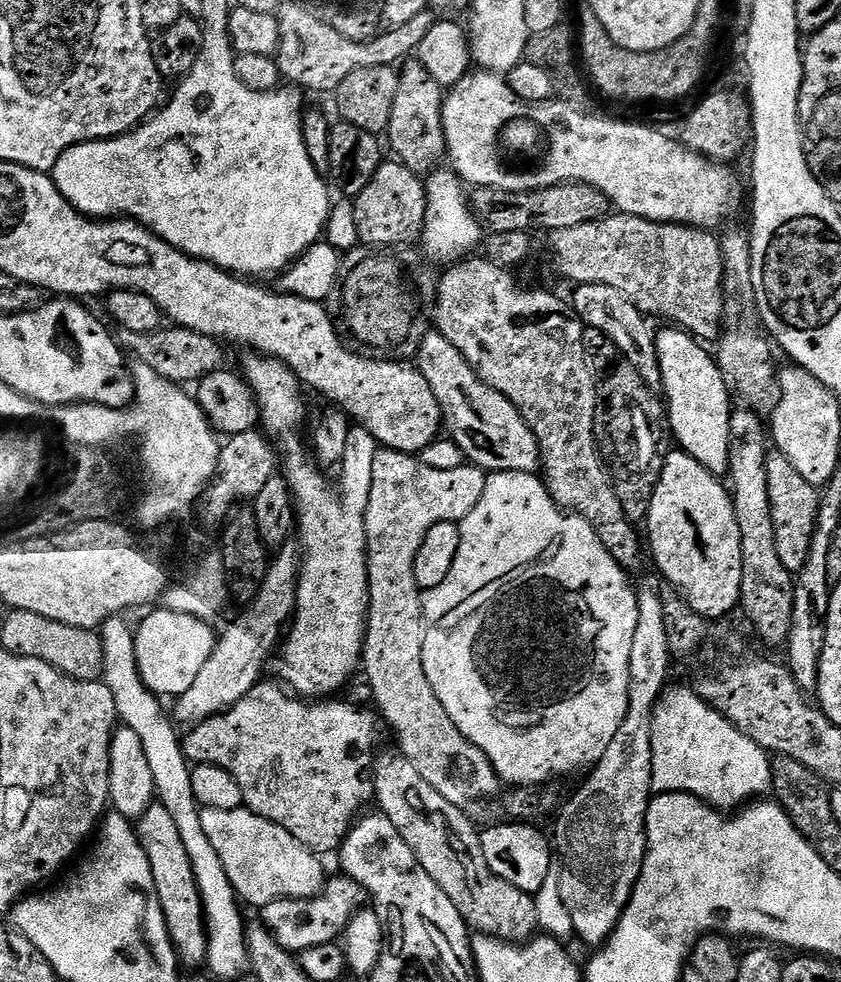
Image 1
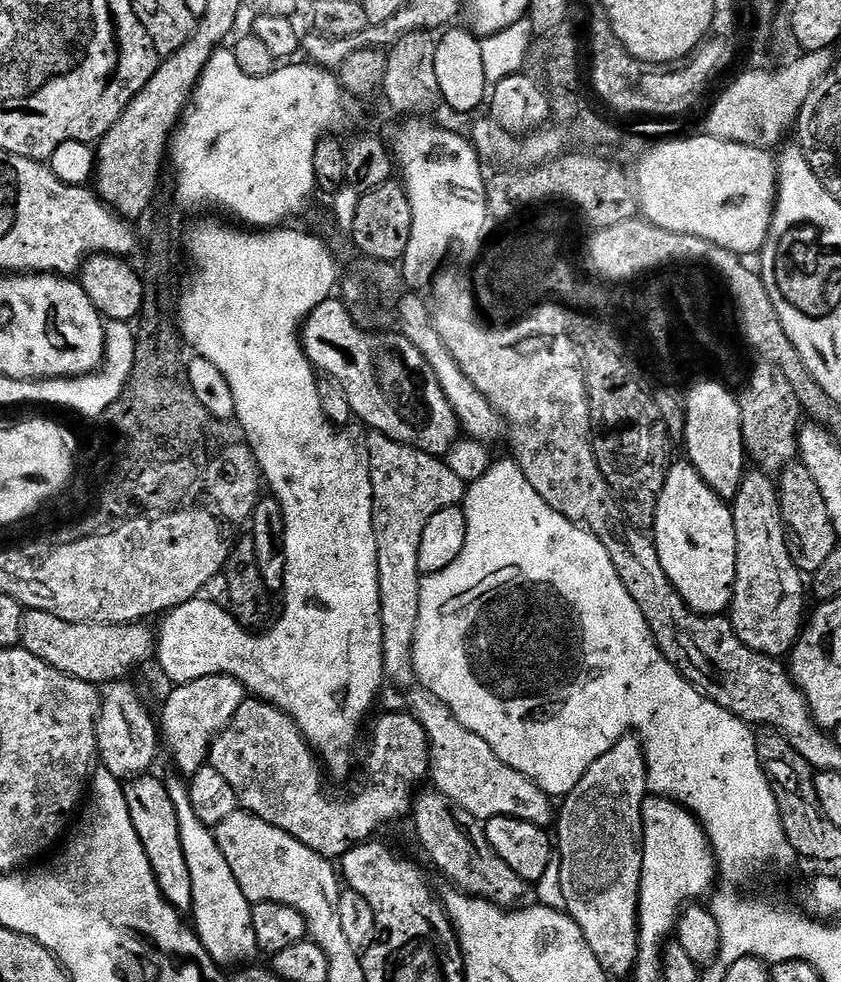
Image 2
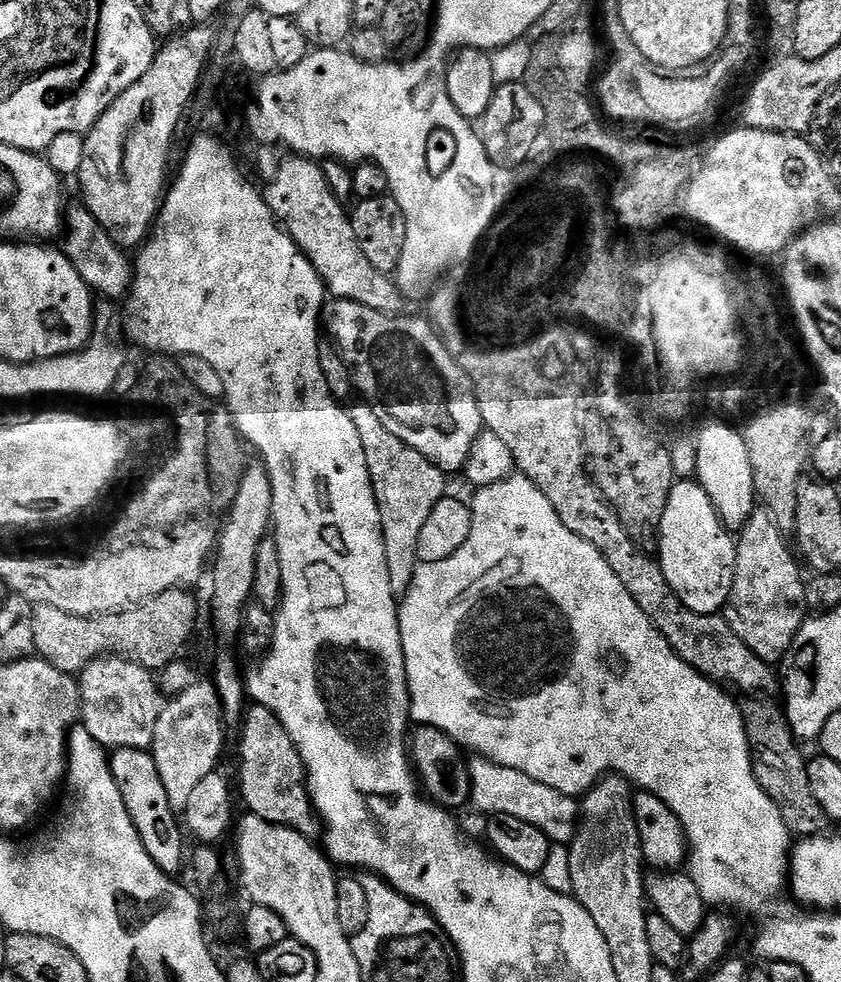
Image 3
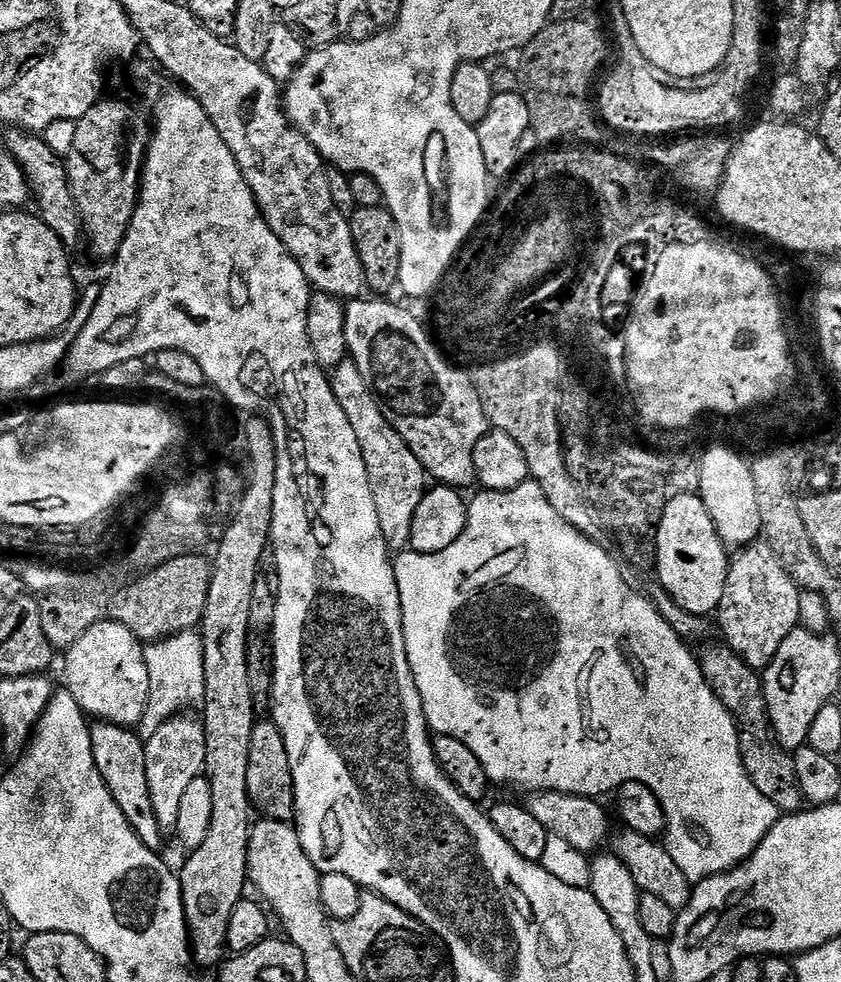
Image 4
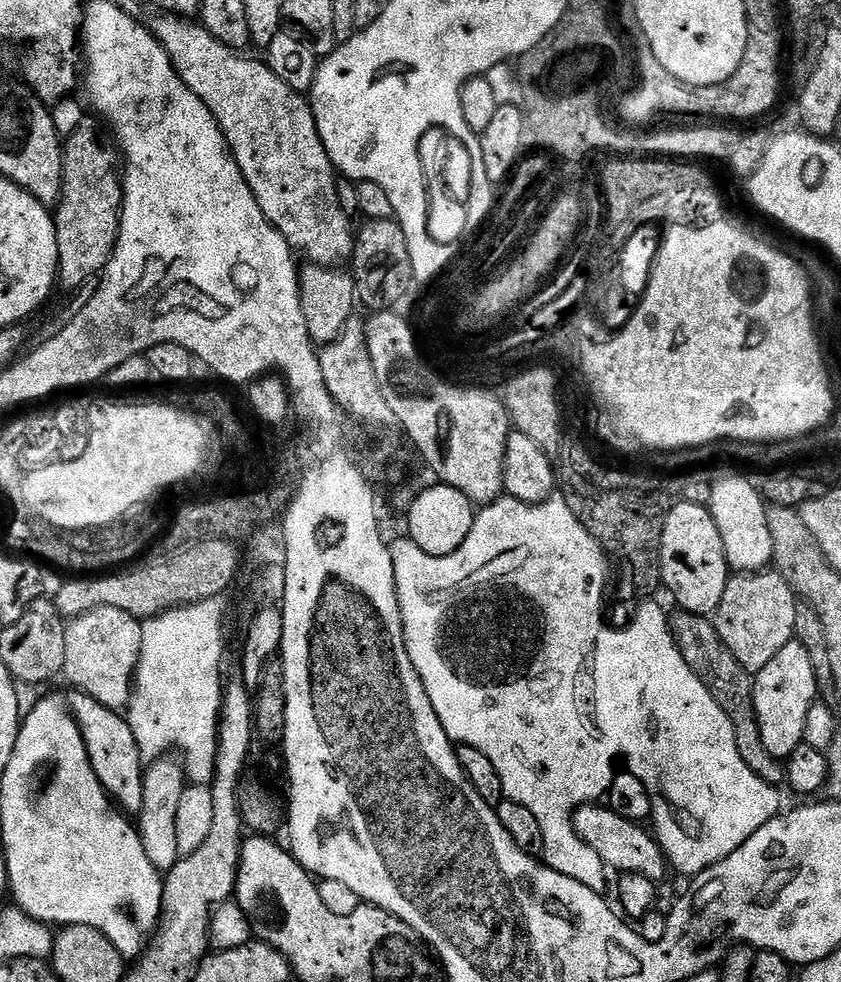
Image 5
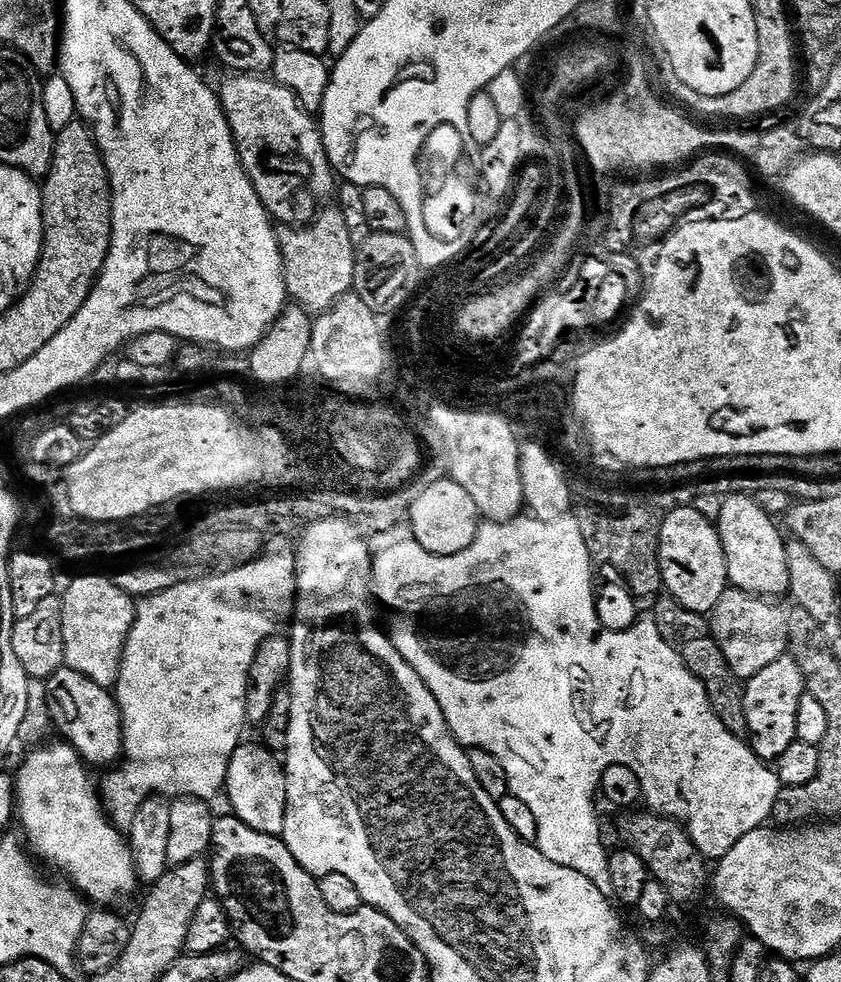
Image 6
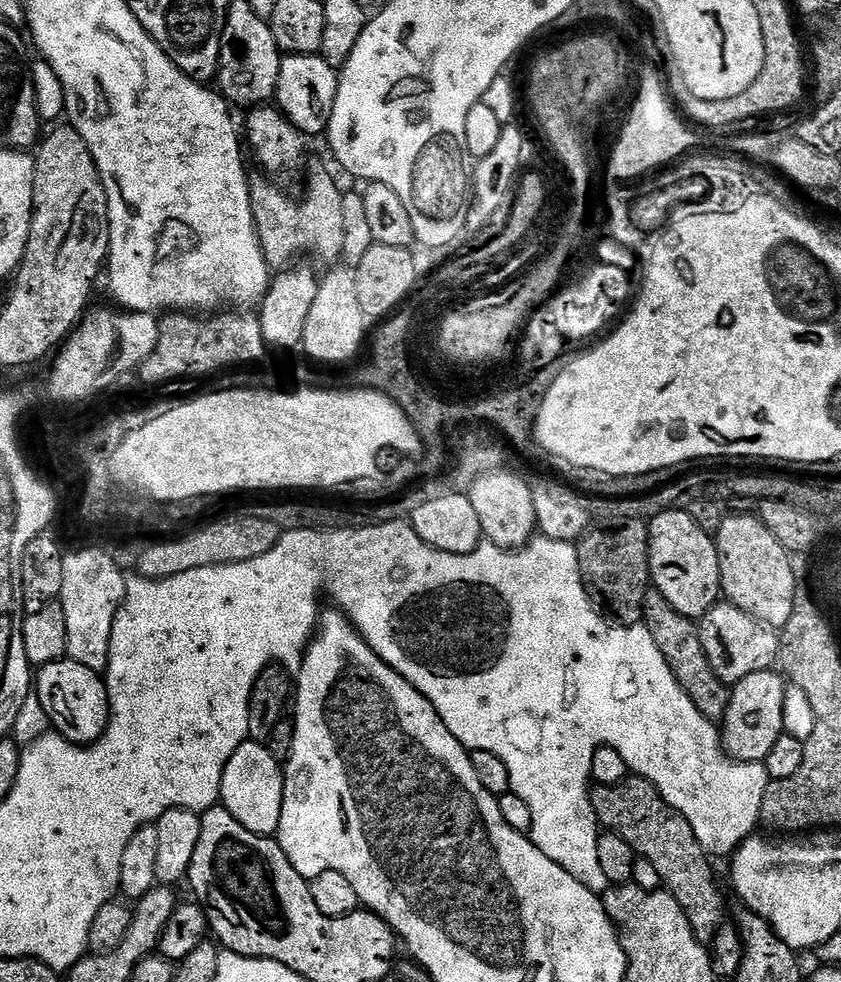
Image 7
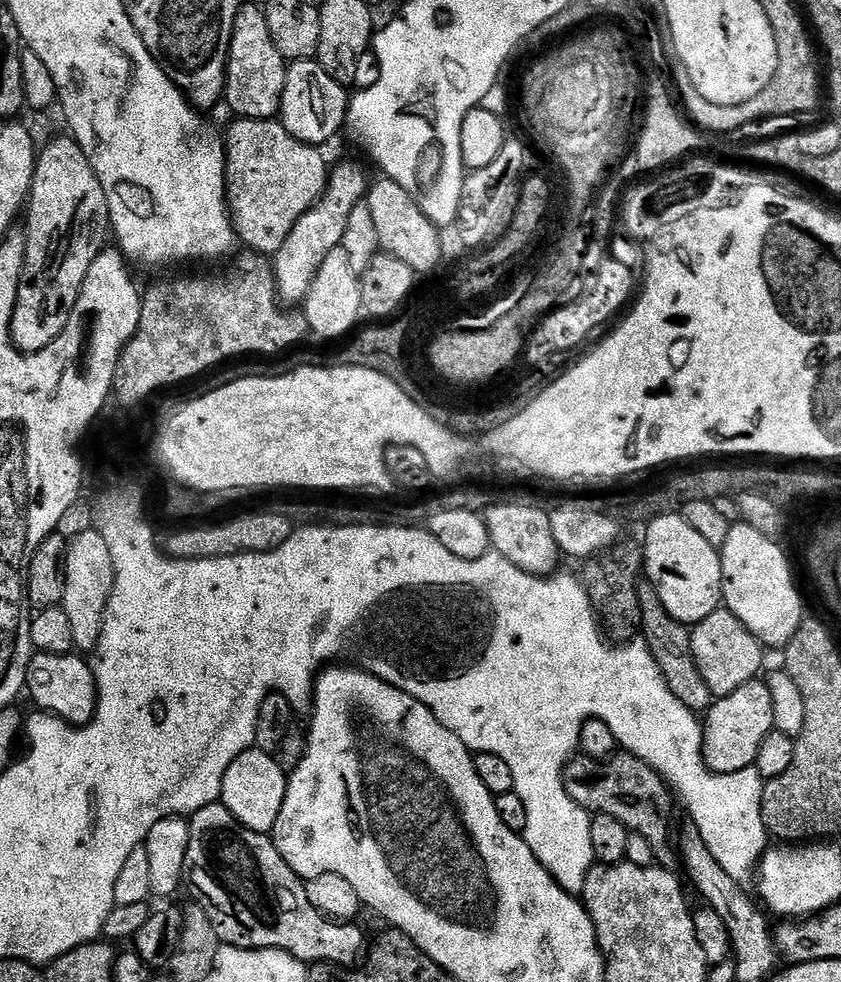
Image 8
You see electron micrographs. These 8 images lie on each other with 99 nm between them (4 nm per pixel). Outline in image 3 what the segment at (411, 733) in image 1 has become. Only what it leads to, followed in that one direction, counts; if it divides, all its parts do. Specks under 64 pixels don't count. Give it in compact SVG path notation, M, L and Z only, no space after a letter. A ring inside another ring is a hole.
M367 402L351 405L352 421L358 429L362 450L366 450L366 466L370 470L370 482L378 502L382 518L382 538L386 546L386 570L390 570L390 586L397 594L407 592L412 584L418 563L418 534L430 510L444 499L445 473L434 462L430 462L418 450L406 446L402 438L394 438L386 426L382 426L378 414ZM476 758L473 761L470 764L471 803L476 803L484 814L514 814L514 818L522 818L524 822L538 826L538 830L542 830L542 834L546 834L553 845L571 845L582 819L582 808L577 797L562 794L562 790L554 790L554 786L546 786L518 770L504 768L492 760Z

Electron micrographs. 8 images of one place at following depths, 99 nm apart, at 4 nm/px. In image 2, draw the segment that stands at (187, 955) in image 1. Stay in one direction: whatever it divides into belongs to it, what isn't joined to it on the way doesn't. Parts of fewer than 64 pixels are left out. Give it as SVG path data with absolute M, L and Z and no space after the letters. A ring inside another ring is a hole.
M145 774L127 781L124 793L126 806L130 806L130 822L134 822L134 830L138 830L138 838L146 850L146 858L150 858L150 866L154 870L161 896L170 906L174 906L177 912L188 914L192 910L194 890L190 890L190 870L186 866L186 854L182 851L182 837L178 835L178 814L174 814L174 802L170 802L167 783L152 775Z

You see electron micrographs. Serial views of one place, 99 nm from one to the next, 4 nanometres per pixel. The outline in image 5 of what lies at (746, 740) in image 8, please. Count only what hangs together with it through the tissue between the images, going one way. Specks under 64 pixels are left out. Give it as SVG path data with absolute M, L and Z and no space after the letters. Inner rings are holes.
M795 638L782 646L775 658L762 671L755 673L752 689L754 710L762 730L762 744L775 760L787 761L788 756L804 743L806 714L810 714L810 706L818 700L816 667L810 660L806 646Z

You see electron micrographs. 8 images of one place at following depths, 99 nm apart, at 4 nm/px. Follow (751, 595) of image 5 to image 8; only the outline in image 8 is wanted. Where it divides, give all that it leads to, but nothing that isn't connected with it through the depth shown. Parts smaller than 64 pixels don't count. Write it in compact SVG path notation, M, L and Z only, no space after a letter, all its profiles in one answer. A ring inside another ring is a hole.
M721 606L706 618L702 618L702 622L691 629L691 634L694 662L702 674L702 682L710 686L713 697L734 694L738 686L746 686L746 682L761 675L760 667L763 666L766 655L764 645L727 608Z

